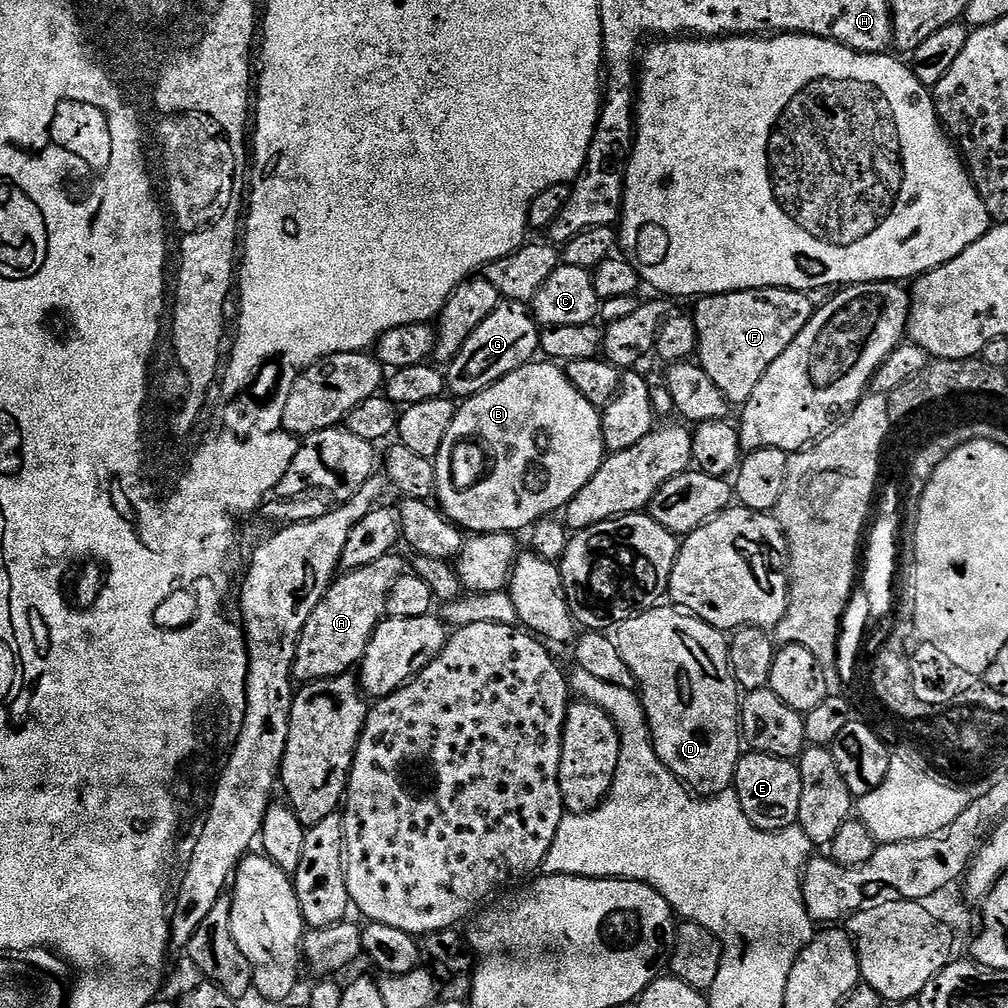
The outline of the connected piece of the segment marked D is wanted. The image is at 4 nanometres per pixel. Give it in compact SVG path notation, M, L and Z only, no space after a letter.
M657 606L650 608L646 612L639 612L637 616L632 616L624 620L614 632L616 649L618 654L622 654L622 662L630 666L630 674L635 678L638 685L638 695L644 704L644 717L648 719L648 733L652 735L652 745L658 754L658 758L671 770L682 783L686 785L695 795L701 798L717 796L720 792L729 791L733 787L736 778L736 767L742 755L742 729L740 727L740 710L742 707L742 689L736 683L732 673L732 666L729 660L729 641L725 633L720 629L710 626L705 620L699 620L683 610L675 607Z

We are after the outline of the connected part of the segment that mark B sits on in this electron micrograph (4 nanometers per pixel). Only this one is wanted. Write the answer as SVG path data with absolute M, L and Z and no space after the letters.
M533 362L524 364L518 370L506 374L502 379L494 382L490 387L465 399L456 409L454 422L450 422L450 430L446 430L446 438L442 438L442 446L438 450L435 458L436 466L436 491L435 499L438 507L457 528L468 534L479 534L482 532L511 532L520 534L520 531L531 529L537 520L544 516L551 516L559 513L568 507L568 503L598 474L600 467L604 465L606 459L606 449L604 447L604 421L601 409L596 408L570 382L567 371L556 362Z

